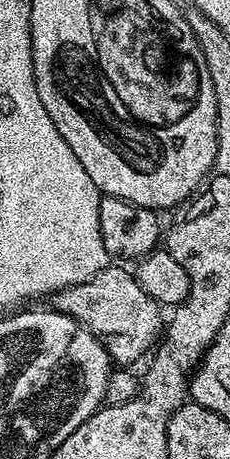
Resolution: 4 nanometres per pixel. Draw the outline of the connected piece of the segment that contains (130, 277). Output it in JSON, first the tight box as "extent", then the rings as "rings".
{"extent":[51,268,163,367],"rings":[[[103,268],[83,283],[52,294],[51,301],[54,313],[75,319],[84,329],[90,329],[95,336],[102,338],[110,362],[121,367],[132,366],[132,361],[139,360],[145,352],[148,354],[163,329],[162,306],[143,291],[143,287],[139,287],[136,276],[130,270],[128,273],[125,269]]]}

